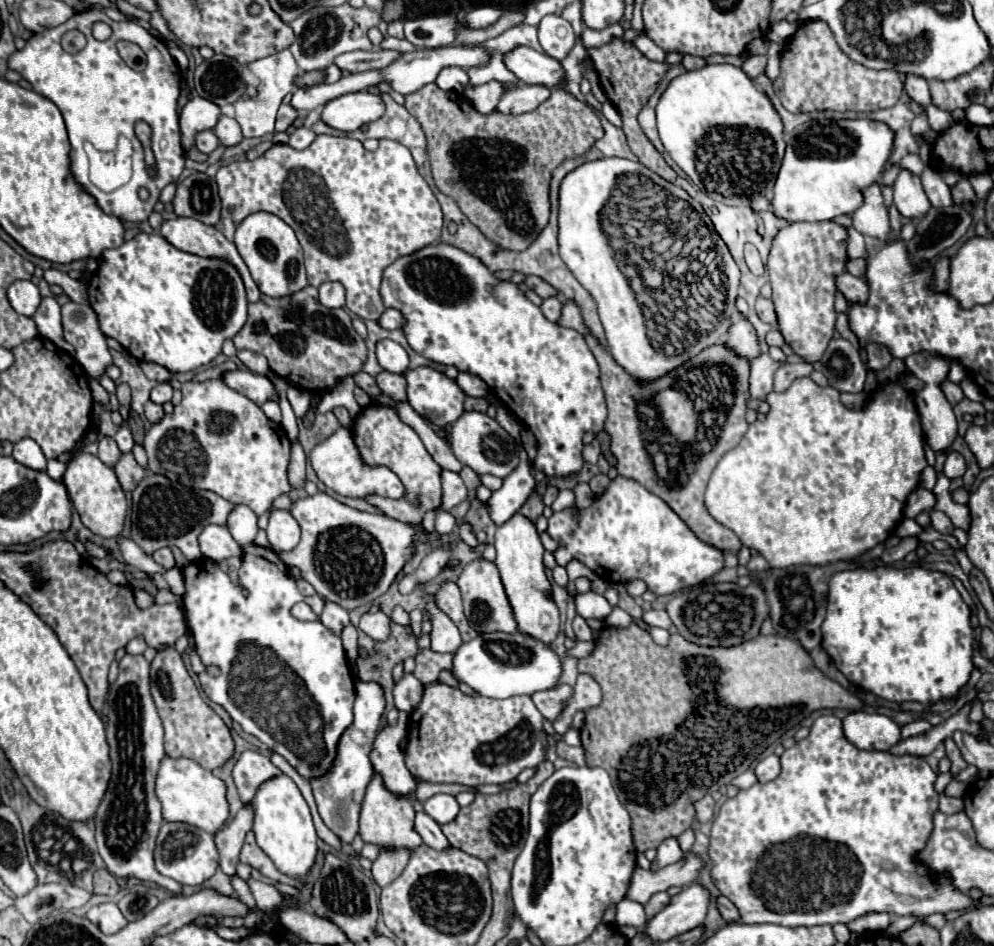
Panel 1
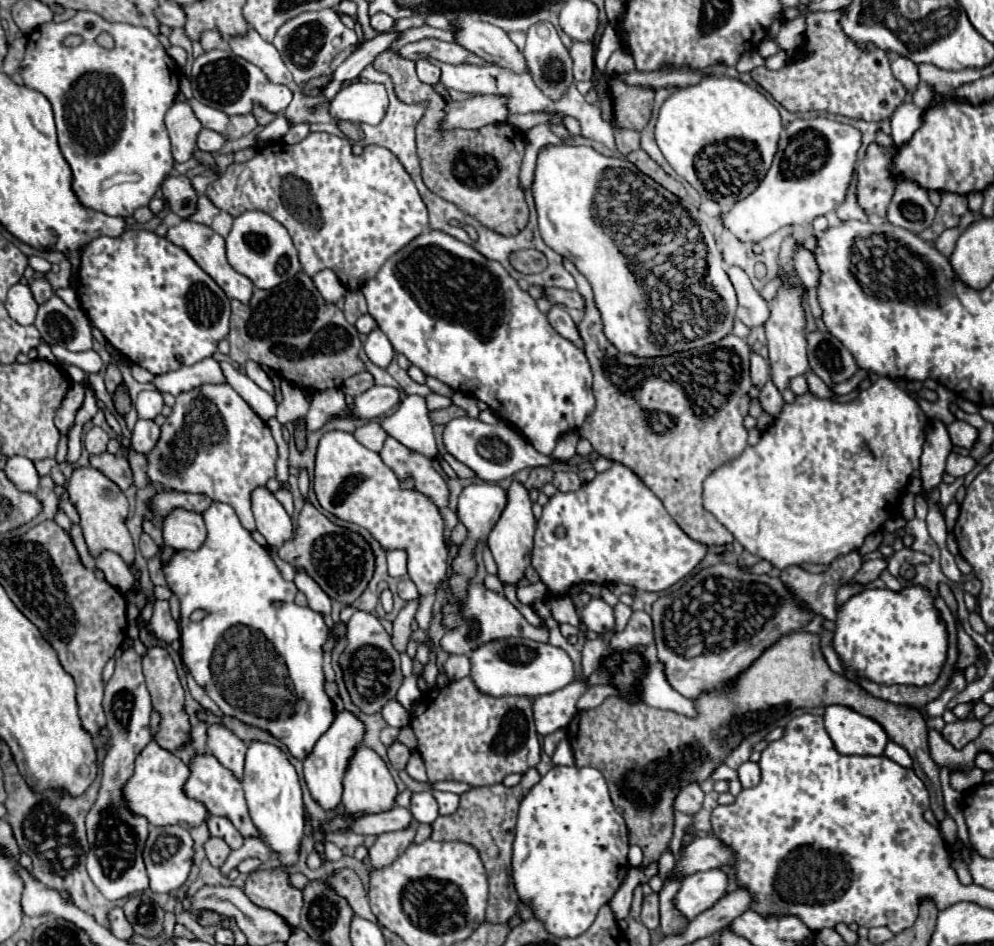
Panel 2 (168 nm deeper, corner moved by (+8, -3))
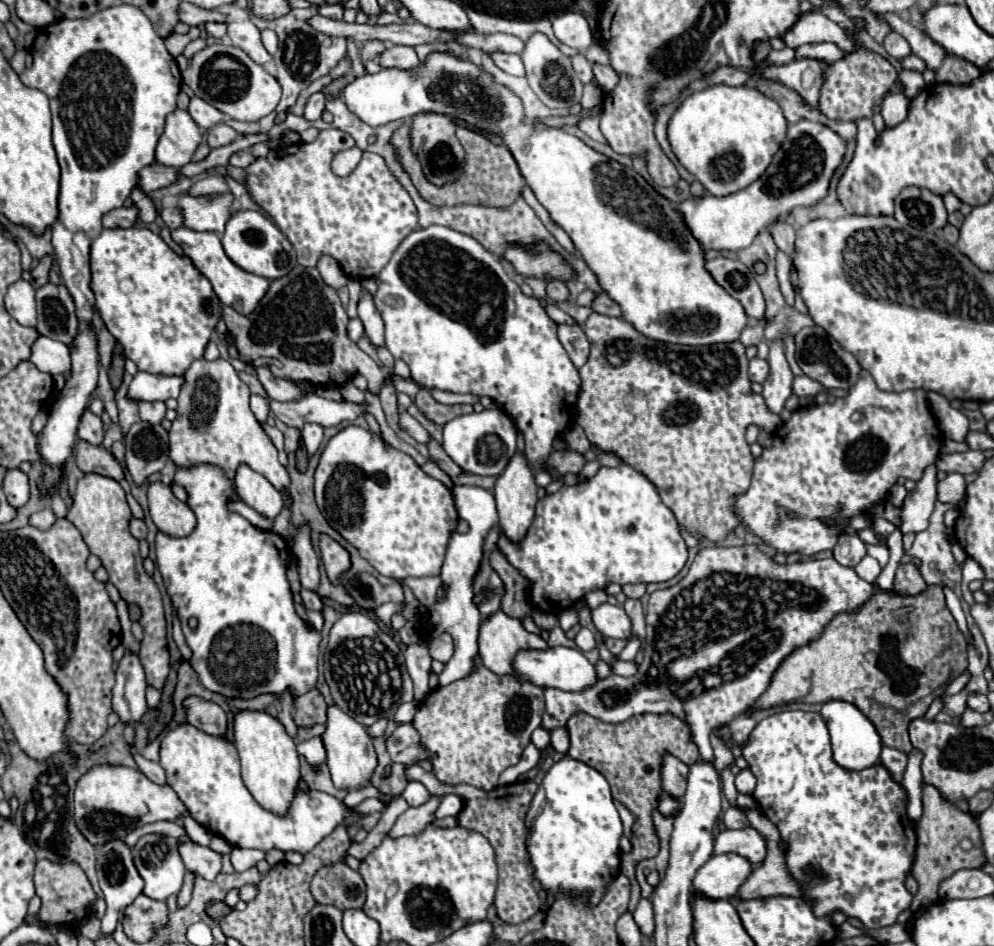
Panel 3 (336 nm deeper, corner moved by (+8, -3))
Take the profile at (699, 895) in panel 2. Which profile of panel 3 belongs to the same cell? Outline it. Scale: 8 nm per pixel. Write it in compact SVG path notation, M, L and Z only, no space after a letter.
M738 854L712 856L694 876L692 892L710 900L728 900L744 884L752 864Z

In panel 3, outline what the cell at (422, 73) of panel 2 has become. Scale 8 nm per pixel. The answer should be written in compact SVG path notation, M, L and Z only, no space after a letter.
M390 46L378 56L380 66L384 68L402 68L402 70L416 70L420 68L420 60L410 46Z

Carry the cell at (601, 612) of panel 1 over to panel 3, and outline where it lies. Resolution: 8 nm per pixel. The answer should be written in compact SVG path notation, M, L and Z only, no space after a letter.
M600 604L592 610L592 622L598 632L606 638L628 638L630 636L630 618L622 606Z

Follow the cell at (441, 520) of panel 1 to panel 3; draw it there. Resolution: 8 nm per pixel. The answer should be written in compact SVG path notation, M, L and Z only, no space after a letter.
M346 426L326 444L314 475L314 495L320 512L360 554L382 574L394 580L406 576L438 576L450 534L458 524L452 492L438 480L426 476L414 460L394 448L386 448L382 438L358 426Z

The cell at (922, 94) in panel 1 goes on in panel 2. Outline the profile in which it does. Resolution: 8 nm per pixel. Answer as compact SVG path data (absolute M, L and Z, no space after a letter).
M892 56L890 66L892 66L894 76L896 76L910 92L914 92L914 90L916 90L916 84L920 82L920 80L918 80L918 68L916 68L916 64L914 64L912 60L906 60L906 56Z

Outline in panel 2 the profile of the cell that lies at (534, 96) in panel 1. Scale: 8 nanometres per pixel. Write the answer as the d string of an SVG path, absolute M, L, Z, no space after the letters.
M474 96L470 100L462 102L446 102L446 112L440 120L442 130L454 130L454 128L482 128L486 124L500 124L508 118L506 100L500 96Z

